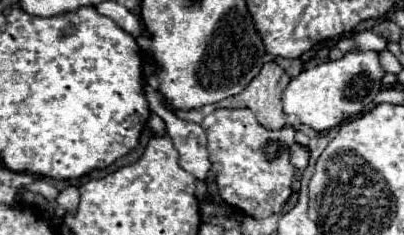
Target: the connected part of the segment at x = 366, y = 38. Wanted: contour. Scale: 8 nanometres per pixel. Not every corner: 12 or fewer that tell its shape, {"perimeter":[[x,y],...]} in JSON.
{"perimeter":[[372,31],[352,33],[336,43],[343,53],[352,49],[382,51],[386,39]]}

